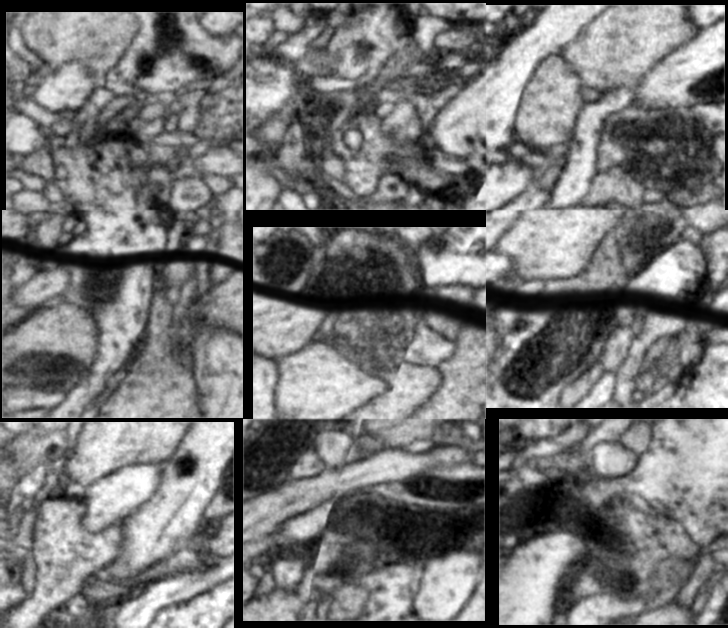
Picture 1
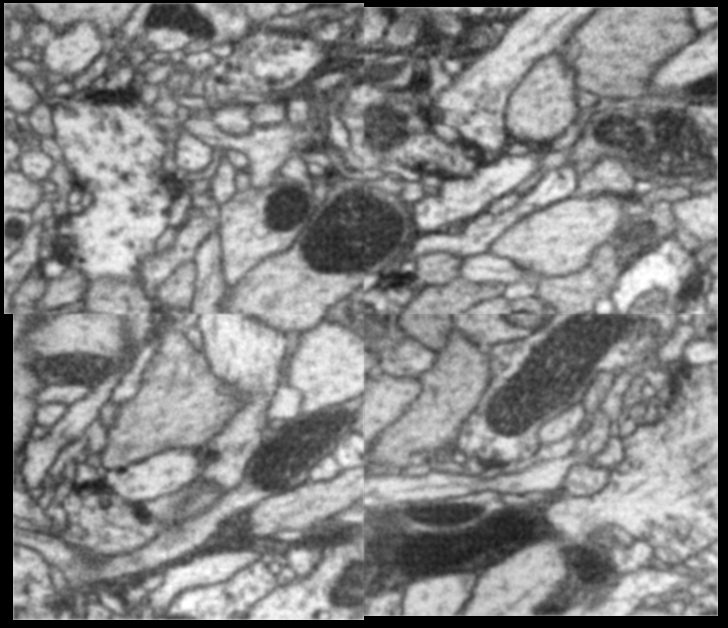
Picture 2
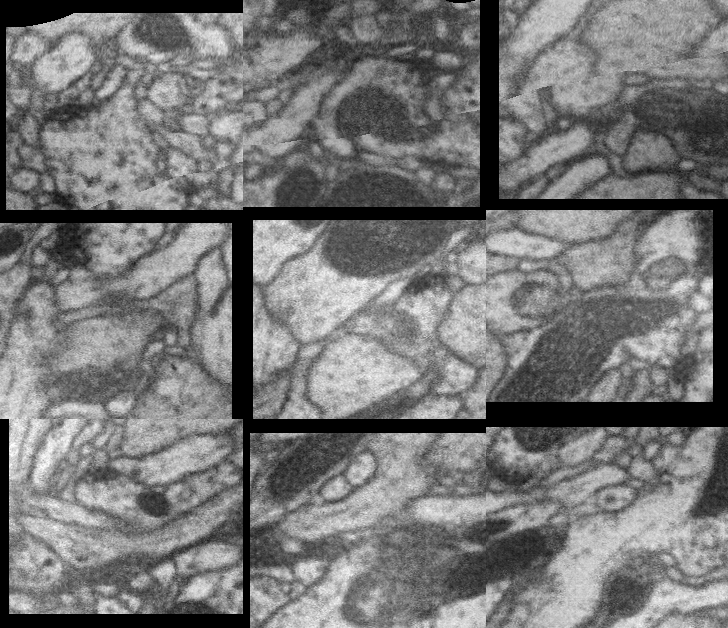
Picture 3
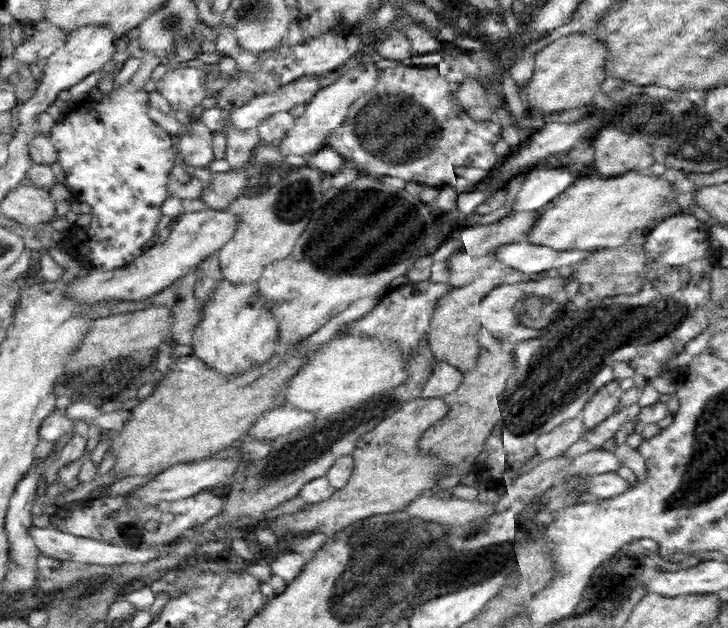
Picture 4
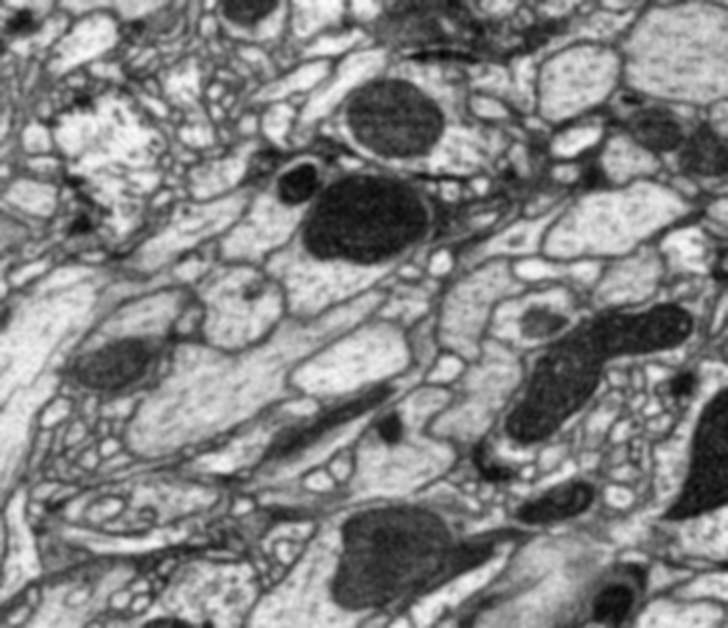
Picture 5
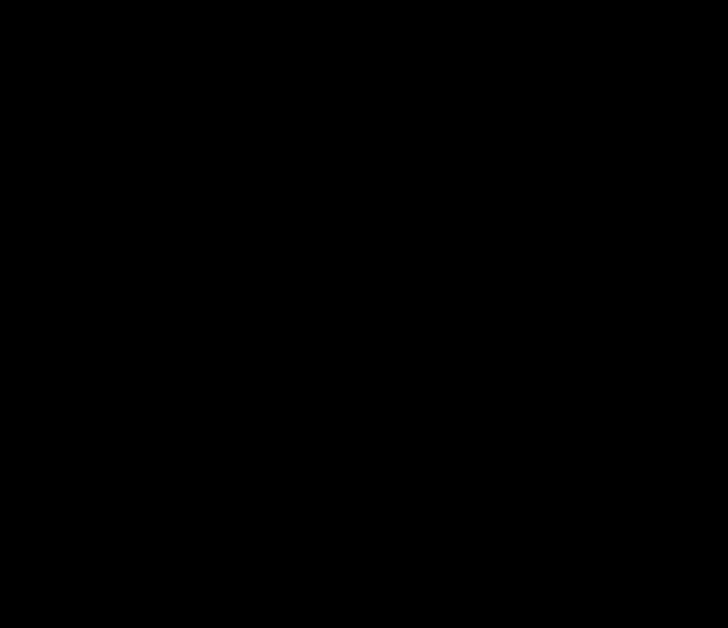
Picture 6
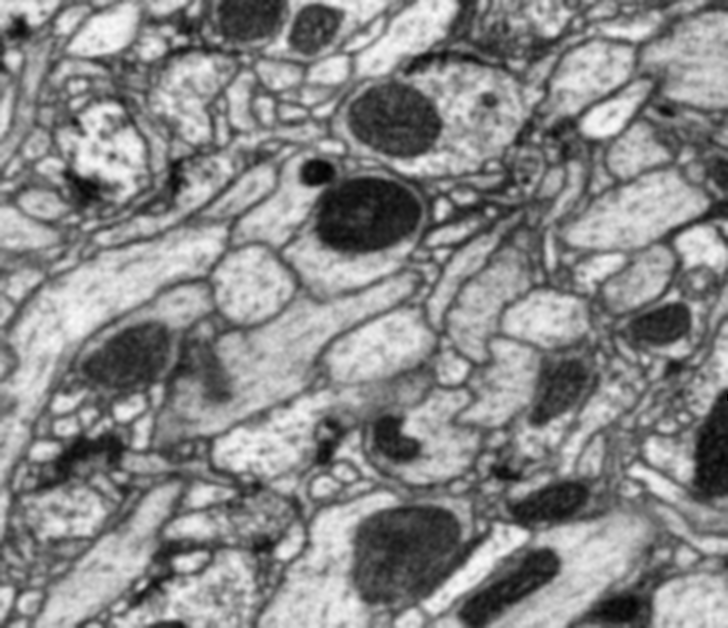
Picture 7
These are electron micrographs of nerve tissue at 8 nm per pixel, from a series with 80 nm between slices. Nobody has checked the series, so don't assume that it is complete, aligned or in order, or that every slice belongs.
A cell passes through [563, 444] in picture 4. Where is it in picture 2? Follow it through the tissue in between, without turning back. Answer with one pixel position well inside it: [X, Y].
[565, 425]

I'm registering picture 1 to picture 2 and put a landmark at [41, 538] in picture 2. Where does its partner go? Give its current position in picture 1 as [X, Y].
[16, 552]

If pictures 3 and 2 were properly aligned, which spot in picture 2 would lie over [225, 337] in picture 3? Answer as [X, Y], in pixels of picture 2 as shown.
[233, 320]

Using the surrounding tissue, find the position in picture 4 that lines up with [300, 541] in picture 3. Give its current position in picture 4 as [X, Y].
[280, 542]

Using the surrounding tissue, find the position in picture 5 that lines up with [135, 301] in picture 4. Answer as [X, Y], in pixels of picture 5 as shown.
[133, 290]

